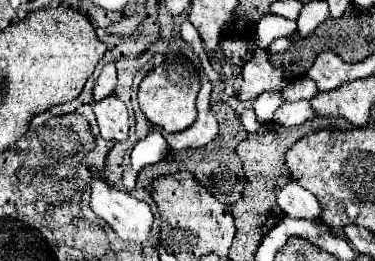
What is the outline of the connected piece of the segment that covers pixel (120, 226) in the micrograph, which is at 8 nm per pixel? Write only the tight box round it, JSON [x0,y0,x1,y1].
[90,175,154,245]

